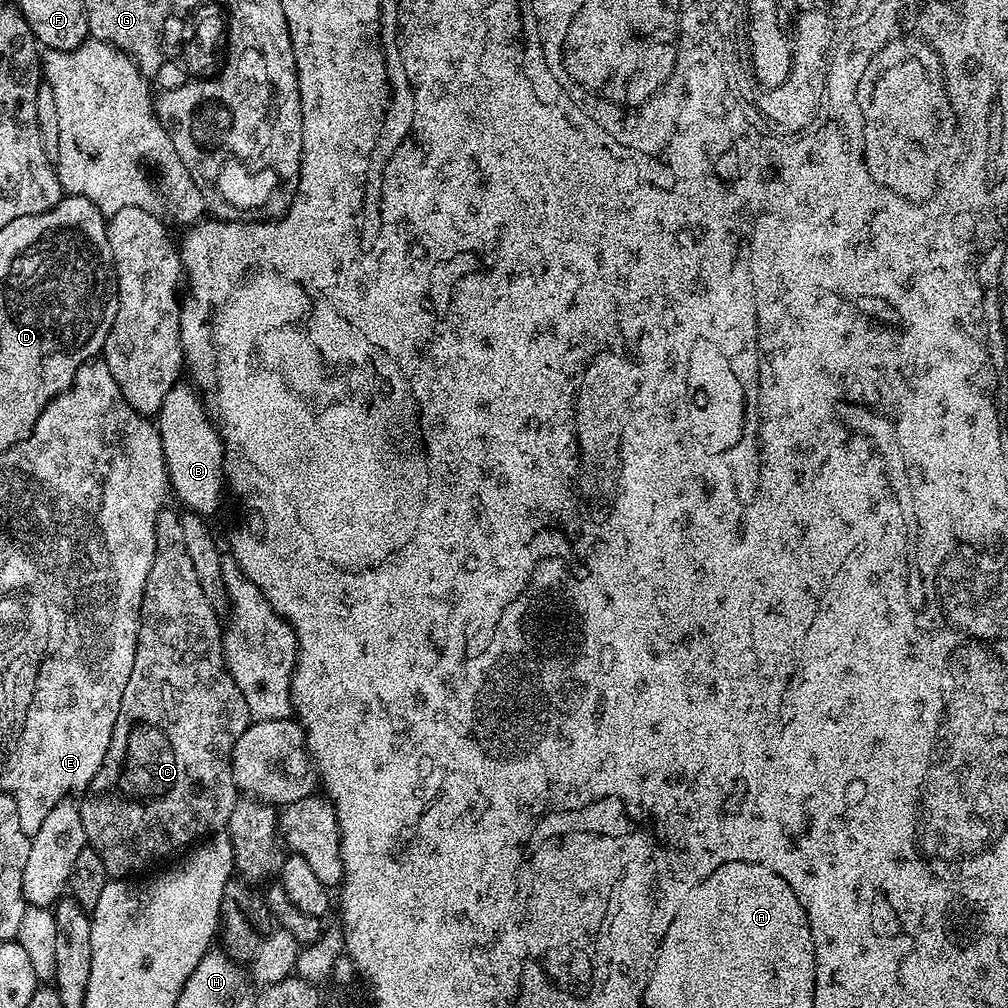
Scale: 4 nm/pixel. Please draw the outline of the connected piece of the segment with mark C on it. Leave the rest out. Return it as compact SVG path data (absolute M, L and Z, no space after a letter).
M171 506L161 508L156 523L156 545L154 546L154 566L150 566L150 578L146 578L146 590L140 607L140 629L136 639L134 654L134 670L130 670L130 682L126 682L126 690L122 690L122 706L118 710L118 718L114 722L114 734L110 738L110 746L106 750L106 758L92 779L89 794L80 804L82 826L86 830L88 844L100 855L106 866L109 877L128 878L140 874L143 868L151 866L155 860L176 852L179 848L187 849L195 845L201 838L209 834L219 833L227 829L230 814L234 814L234 806L238 799L236 780L232 777L232 751L236 739L245 732L250 723L246 698L242 690L234 682L234 678L224 666L224 646L222 643L222 620L212 604L202 592L202 582L198 582L198 573L194 570L194 561L186 551L186 538L182 535L181 513L175 512Z

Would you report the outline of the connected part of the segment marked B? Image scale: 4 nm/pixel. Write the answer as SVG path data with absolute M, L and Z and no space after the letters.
M178 382L172 387L170 394L166 394L158 413L158 427L171 491L185 504L183 506L185 509L195 512L198 516L212 518L220 508L220 495L226 492L224 444L220 441L220 433L212 417L208 415L201 393L191 383Z

